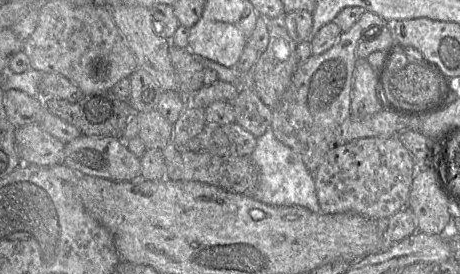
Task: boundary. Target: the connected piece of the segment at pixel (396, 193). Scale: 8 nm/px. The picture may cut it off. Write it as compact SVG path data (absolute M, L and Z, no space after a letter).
M397 136L361 138L331 148L314 174L321 213L355 212L386 219L407 206L414 159Z

